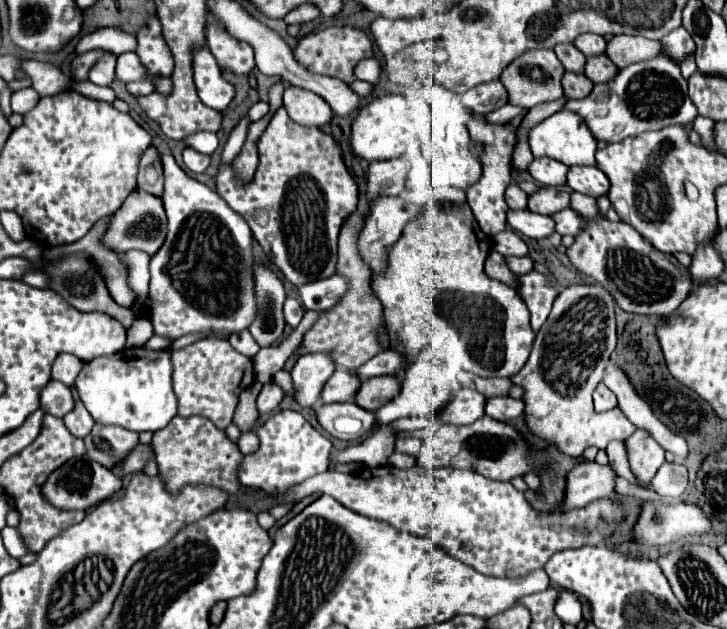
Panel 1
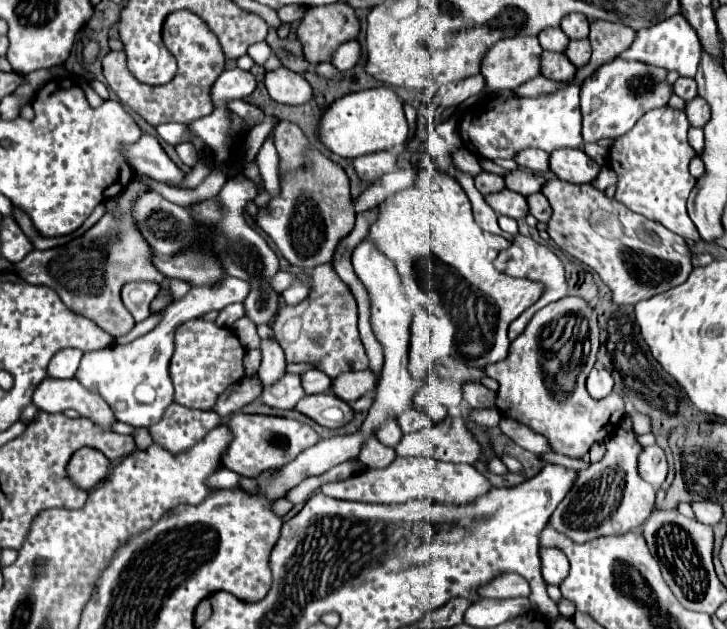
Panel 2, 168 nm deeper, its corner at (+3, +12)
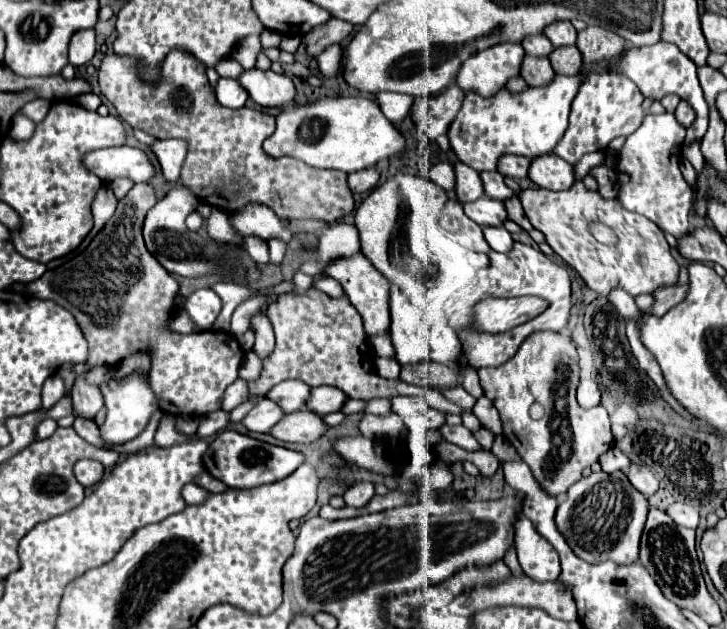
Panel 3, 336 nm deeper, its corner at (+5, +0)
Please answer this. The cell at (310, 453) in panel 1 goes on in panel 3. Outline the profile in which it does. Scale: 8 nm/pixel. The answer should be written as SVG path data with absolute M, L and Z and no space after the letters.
M225 430L221 432L207 448L203 456L203 464L207 472L225 482L229 488L255 488L261 484L271 484L287 478L299 464L305 462L305 456L301 452L283 448L283 446L273 446L261 440L255 440L251 436L239 434L235 430Z

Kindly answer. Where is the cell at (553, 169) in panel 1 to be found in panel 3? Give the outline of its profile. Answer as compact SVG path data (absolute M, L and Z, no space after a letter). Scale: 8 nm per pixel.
M503 156L499 160L497 172L511 178L527 178L529 166L531 166L531 160L527 160L525 156Z

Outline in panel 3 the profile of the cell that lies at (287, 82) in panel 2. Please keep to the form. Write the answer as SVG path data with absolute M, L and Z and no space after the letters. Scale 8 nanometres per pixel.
M245 70L239 78L241 86L249 96L263 108L285 108L295 104L295 84L285 74L275 74L273 70Z

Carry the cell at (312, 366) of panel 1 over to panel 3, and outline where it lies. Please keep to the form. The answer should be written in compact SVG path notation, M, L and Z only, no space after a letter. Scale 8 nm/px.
M263 398L245 418L243 424L253 432L269 432L281 418L285 416L283 410L279 410L279 404L273 404L271 398Z

